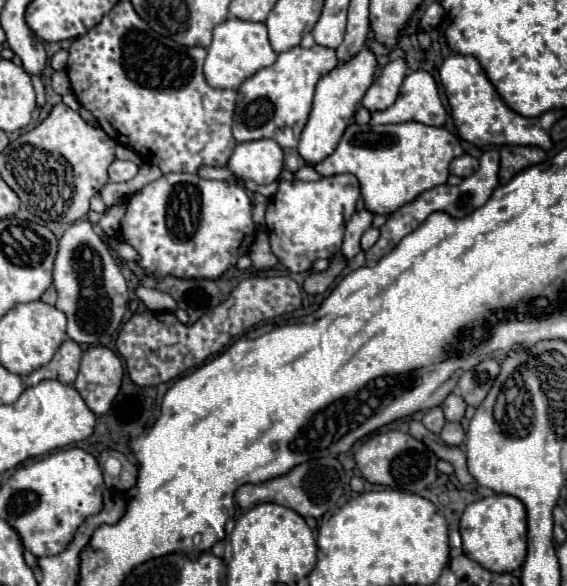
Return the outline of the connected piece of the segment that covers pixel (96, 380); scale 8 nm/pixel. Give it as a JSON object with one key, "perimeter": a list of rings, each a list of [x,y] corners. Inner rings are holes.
{"perimeter":[[[97,345],[87,349],[81,359],[75,389],[87,401],[95,415],[109,411],[123,381],[121,359],[107,347]]]}

